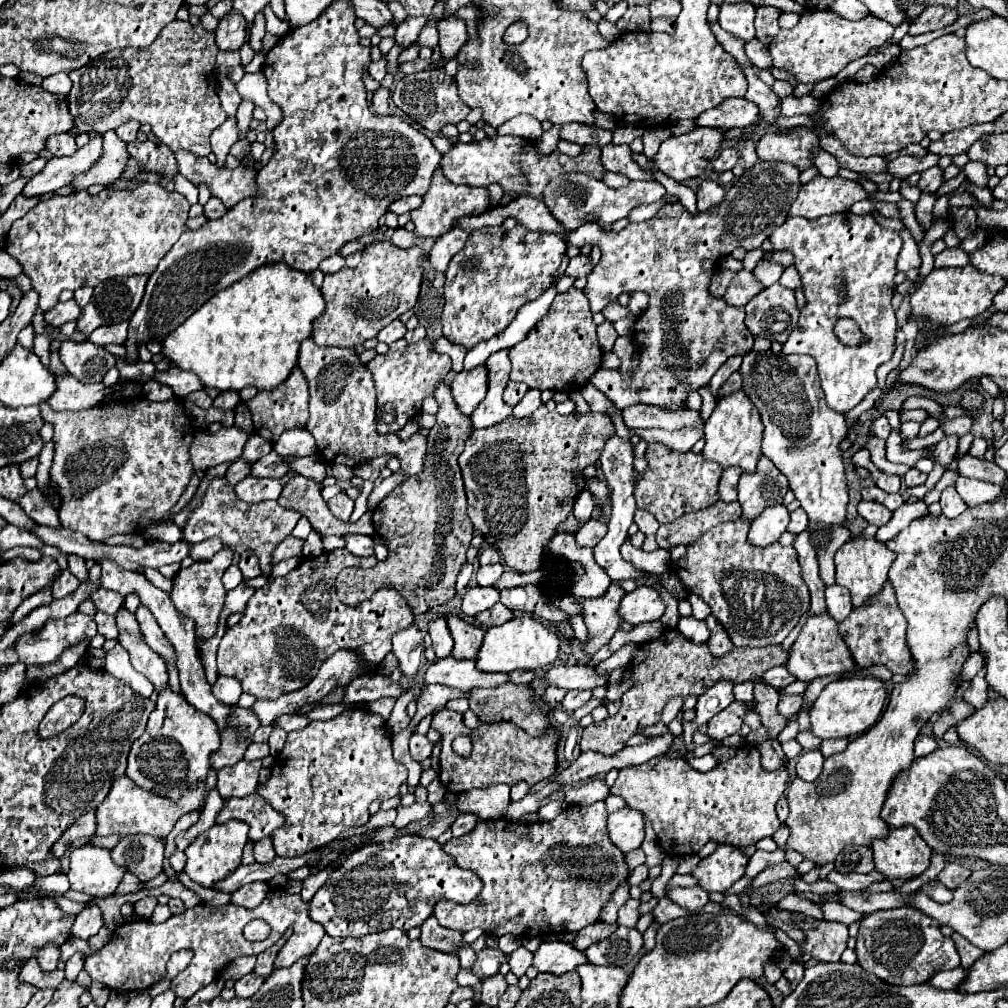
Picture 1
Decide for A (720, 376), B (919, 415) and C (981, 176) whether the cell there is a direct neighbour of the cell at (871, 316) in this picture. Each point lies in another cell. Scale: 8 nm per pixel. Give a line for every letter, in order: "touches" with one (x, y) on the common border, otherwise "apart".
A: apart
B: apart
C: apart

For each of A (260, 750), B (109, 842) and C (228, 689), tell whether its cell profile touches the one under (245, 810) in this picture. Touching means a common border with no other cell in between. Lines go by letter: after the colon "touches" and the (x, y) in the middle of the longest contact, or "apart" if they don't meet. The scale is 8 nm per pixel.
A: apart
B: apart
C: apart

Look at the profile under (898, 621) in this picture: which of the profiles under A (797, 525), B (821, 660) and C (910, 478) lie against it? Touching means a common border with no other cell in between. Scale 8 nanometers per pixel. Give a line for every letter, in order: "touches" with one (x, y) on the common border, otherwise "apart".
A: apart
B: touches (846, 645)
C: apart

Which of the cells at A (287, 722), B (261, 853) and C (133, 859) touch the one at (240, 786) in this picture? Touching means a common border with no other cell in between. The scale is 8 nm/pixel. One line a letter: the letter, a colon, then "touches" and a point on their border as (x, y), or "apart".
A: apart
B: apart
C: apart

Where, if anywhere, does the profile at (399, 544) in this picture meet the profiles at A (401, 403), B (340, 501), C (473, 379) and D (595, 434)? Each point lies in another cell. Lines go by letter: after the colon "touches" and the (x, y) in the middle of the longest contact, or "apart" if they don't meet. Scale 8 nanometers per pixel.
A: touches (436, 386)
B: apart
C: touches (456, 403)
D: touches (462, 480)

